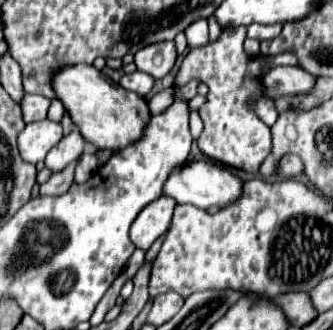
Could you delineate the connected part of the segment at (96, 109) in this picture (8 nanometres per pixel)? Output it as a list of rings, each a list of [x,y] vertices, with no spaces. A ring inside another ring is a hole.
[[[74,64],[60,68],[56,68],[52,76],[54,94],[64,104],[74,126],[80,130],[86,142],[90,142],[96,148],[122,150],[142,136],[146,120],[150,120],[148,104],[144,102],[142,96],[122,90],[122,86],[114,84],[94,66]]]

